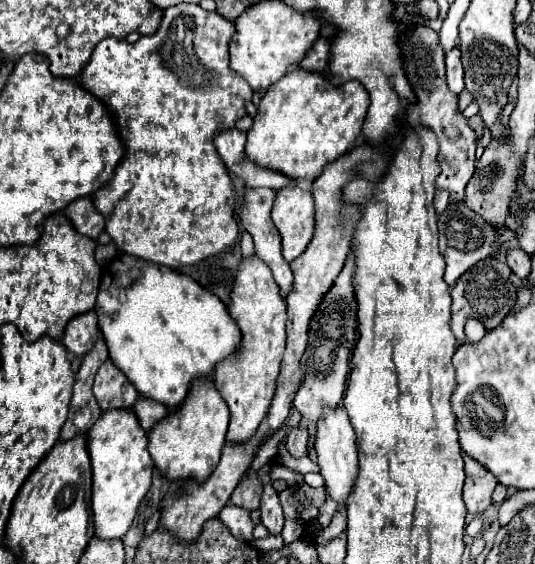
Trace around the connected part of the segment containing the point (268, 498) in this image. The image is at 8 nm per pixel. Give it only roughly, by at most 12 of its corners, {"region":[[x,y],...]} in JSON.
{"region":[[260,470],[264,494],[260,518],[268,534],[276,536],[284,528],[282,504],[272,488],[268,470]]}

